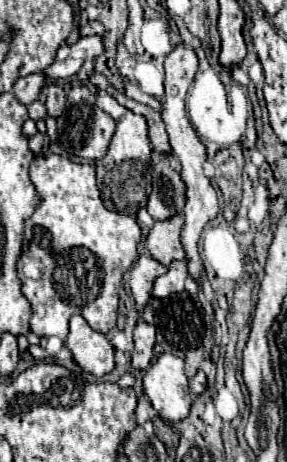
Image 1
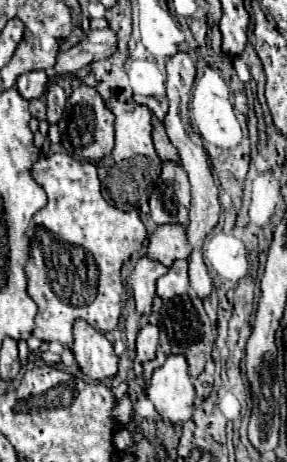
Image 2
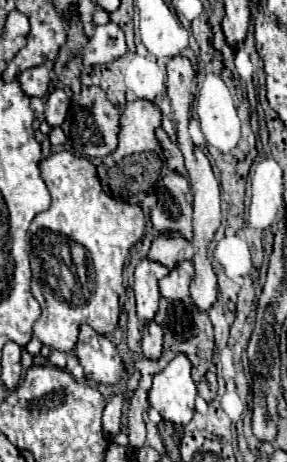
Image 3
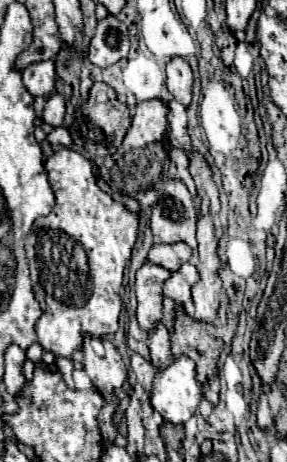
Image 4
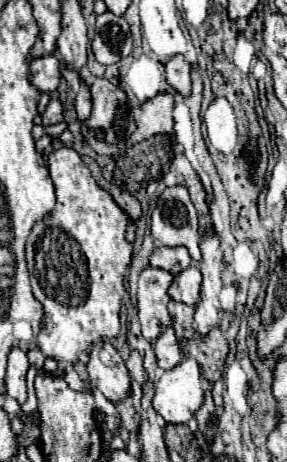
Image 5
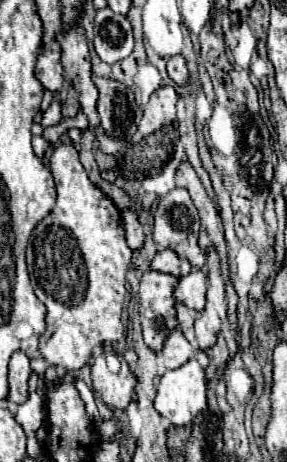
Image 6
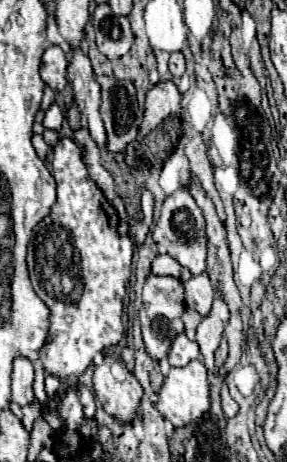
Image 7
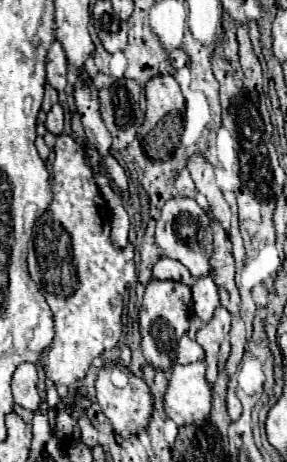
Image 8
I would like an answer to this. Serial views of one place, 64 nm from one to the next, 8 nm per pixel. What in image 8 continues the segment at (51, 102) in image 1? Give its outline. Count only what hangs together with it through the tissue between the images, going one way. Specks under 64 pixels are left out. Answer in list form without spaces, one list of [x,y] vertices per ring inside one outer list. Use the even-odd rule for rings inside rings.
[[[54,104],[52,110],[48,112],[48,118],[46,118],[46,130],[52,132],[52,134],[62,134],[64,130],[64,110],[60,104]]]

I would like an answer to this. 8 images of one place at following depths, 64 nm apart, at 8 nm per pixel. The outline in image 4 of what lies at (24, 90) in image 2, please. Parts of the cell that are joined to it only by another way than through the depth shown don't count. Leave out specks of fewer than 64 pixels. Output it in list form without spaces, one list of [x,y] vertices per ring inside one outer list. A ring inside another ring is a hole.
[[[42,60],[42,62],[30,64],[28,68],[24,68],[22,78],[28,92],[32,92],[34,96],[50,96],[56,84],[54,60]]]

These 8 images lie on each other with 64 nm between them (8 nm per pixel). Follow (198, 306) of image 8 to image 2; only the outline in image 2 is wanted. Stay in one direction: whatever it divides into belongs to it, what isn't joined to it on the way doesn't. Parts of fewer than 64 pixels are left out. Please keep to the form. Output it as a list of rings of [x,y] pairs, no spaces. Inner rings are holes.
[[[176,260],[176,264],[170,266],[168,274],[164,274],[156,286],[158,286],[158,296],[164,300],[174,296],[186,296],[188,294],[188,262]]]

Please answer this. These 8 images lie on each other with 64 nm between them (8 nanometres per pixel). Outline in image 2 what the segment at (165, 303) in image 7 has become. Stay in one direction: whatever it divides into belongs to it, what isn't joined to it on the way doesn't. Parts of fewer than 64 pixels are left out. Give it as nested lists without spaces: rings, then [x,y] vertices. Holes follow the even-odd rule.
[[[142,256],[132,270],[132,290],[136,298],[136,310],[142,316],[150,316],[152,300],[156,298],[156,280],[164,276],[168,268],[160,262]]]

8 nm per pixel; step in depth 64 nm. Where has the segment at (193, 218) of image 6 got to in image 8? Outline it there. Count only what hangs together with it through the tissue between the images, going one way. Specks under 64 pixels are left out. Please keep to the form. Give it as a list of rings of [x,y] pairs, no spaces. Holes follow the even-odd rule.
[[[174,196],[162,206],[160,220],[156,224],[156,244],[162,248],[164,256],[182,262],[192,278],[210,274],[210,256],[212,256],[212,228],[208,214],[196,204],[194,198]]]

